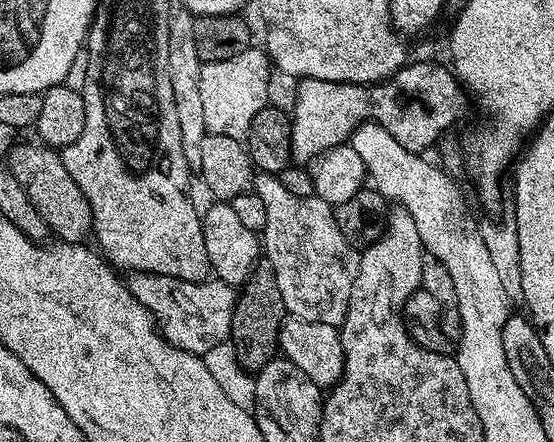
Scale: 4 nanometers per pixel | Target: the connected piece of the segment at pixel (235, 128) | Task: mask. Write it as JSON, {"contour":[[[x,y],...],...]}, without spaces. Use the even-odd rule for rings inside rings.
{"contour":[[[252,46],[241,50],[234,58],[225,62],[209,62],[200,70],[200,90],[202,112],[207,112],[205,126],[210,134],[221,134],[234,140],[243,140],[249,130],[249,122],[257,115],[257,110],[268,107],[267,87],[271,84],[273,64],[262,47]],[[215,112],[215,120],[211,120]]]}

